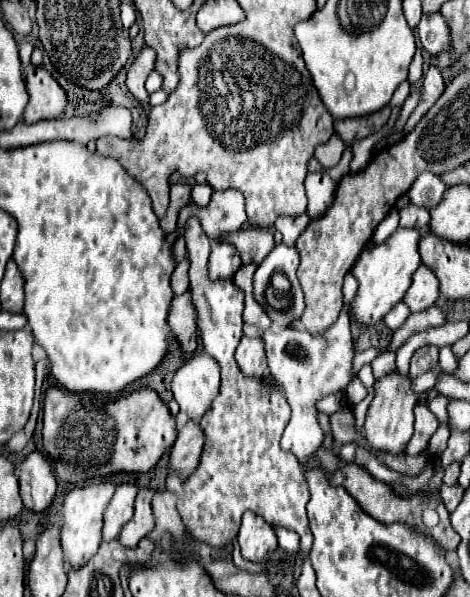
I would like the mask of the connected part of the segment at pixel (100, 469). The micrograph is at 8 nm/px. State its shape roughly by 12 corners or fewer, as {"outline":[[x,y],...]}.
{"outline":[[51,387],[43,449],[79,485],[147,473],[175,443],[153,389]]}

